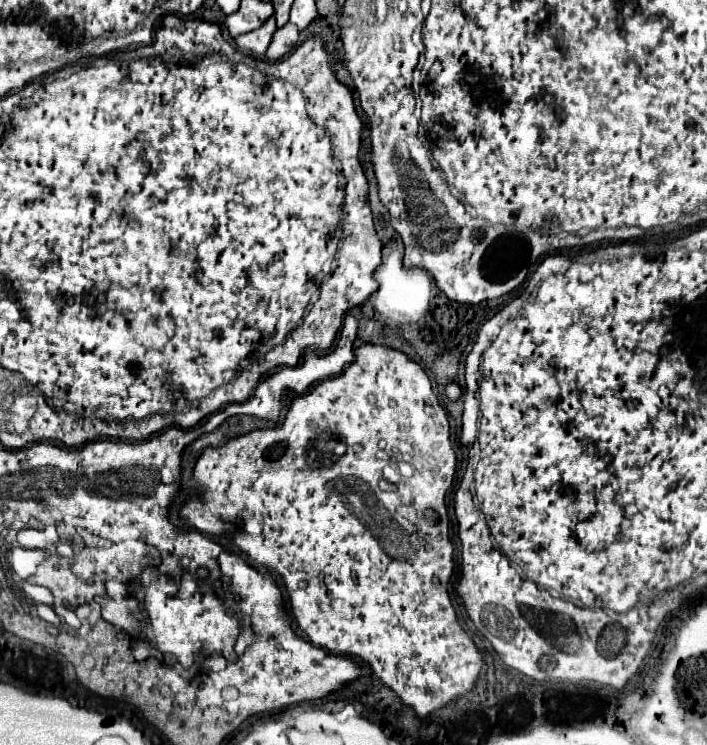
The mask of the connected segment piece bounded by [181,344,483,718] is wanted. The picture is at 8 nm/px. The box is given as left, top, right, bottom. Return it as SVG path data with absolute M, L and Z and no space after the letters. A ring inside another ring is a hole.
M363 344L355 350L355 360L341 376L333 380L323 380L307 394L295 396L289 404L287 418L283 424L233 438L217 450L207 448L203 456L197 460L193 470L193 480L197 482L197 486L201 486L203 494L181 506L181 518L203 534L221 536L225 532L231 532L233 542L241 548L241 552L245 552L257 564L276 571L281 576L289 597L290 613L297 620L300 631L315 646L325 648L333 654L361 656L361 660L371 666L371 670L377 674L377 678L383 684L387 684L407 706L411 706L419 718L425 718L433 710L443 708L447 702L469 692L475 686L481 672L481 664L483 664L475 642L459 626L451 598L447 594L447 582L453 574L453 546L447 534L449 518L445 508L445 492L449 490L453 482L453 474L455 474L455 450L449 440L447 412L439 406L437 396L431 390L431 380L425 374L425 370L399 350L391 350L391 348L383 348L375 344ZM387 471L389 475L395 474L396 477L397 475L401 477L397 479L393 490L381 490L379 486L381 479L385 479Z

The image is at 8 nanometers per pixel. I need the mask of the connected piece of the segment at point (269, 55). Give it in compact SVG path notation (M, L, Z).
M293 24L279 28L273 34L273 40L271 40L271 46L265 52L265 58L271 60L271 62L281 60L283 56L287 56L297 46L297 38L299 38L299 30Z

